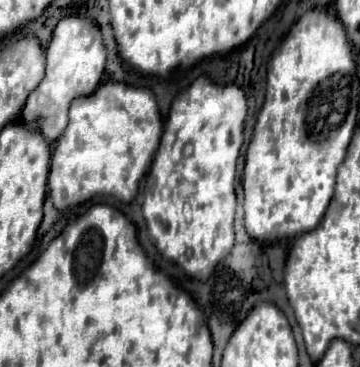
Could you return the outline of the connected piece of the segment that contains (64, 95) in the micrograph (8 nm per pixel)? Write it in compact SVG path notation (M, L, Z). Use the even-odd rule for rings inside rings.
M81 16L61 18L45 50L45 76L41 84L31 92L21 112L23 122L31 124L39 118L45 120L45 122L39 122L39 130L49 142L55 142L67 126L67 112L69 112L71 100L77 96L93 94L97 86L101 84L105 60L107 60L107 50L103 46L101 32L93 20L85 20Z

